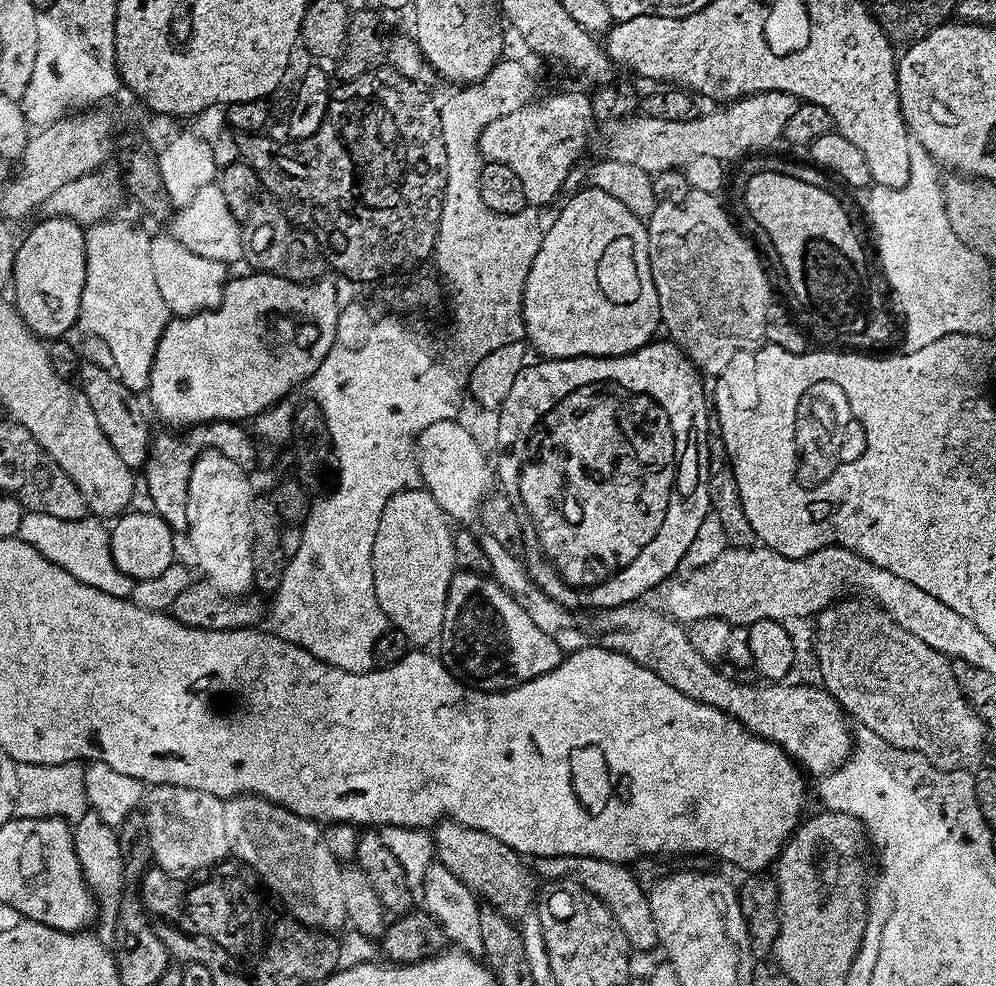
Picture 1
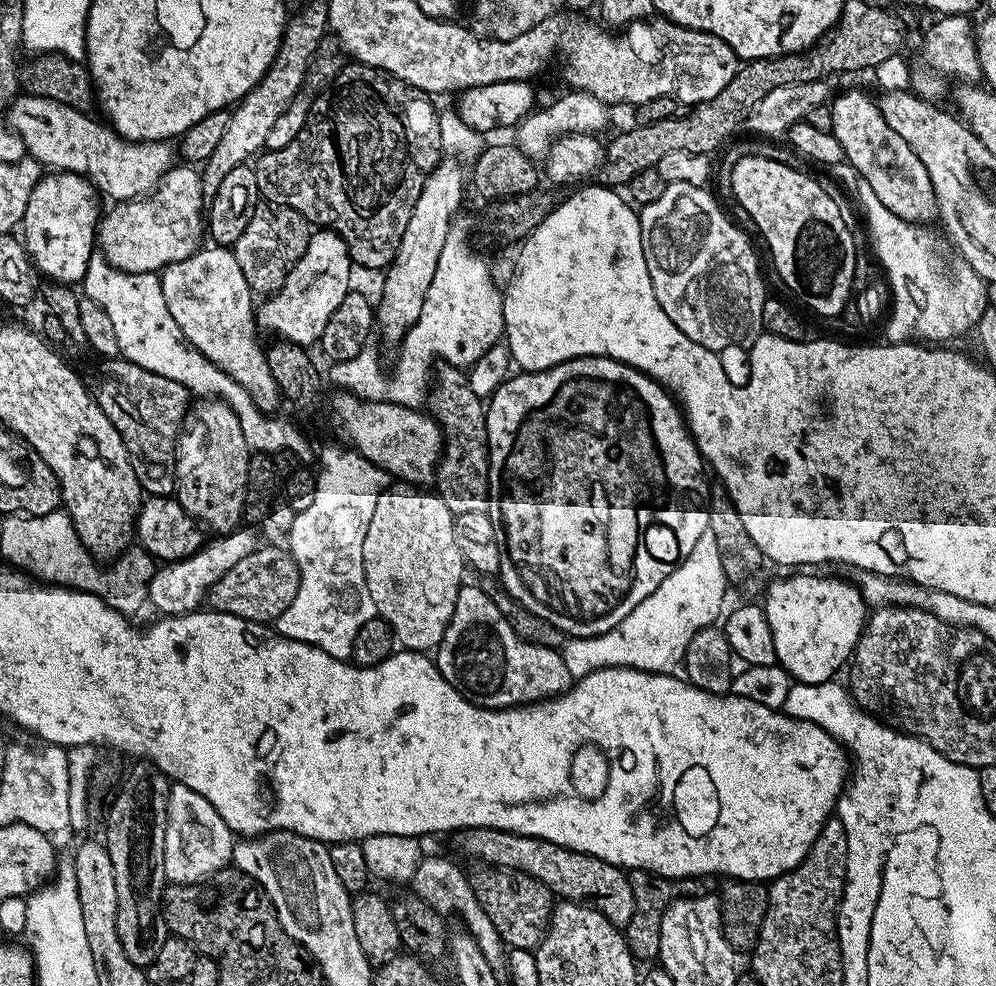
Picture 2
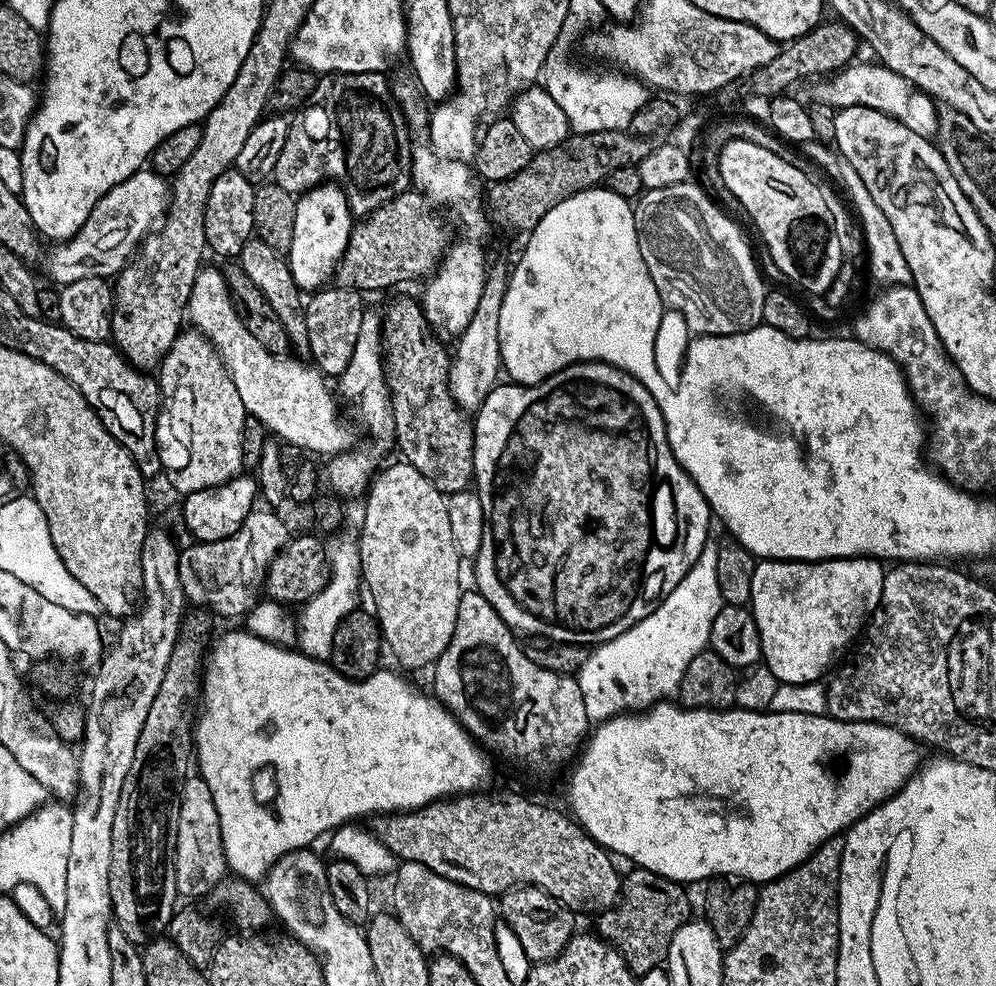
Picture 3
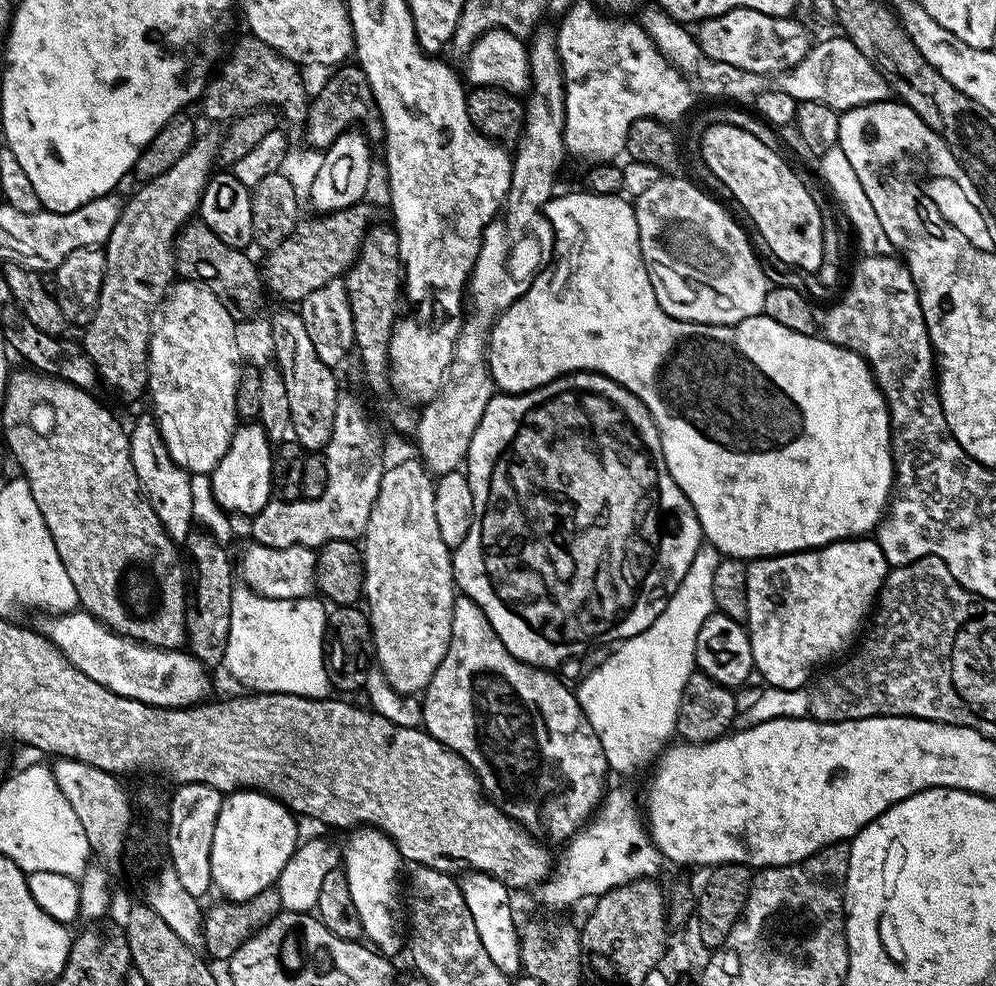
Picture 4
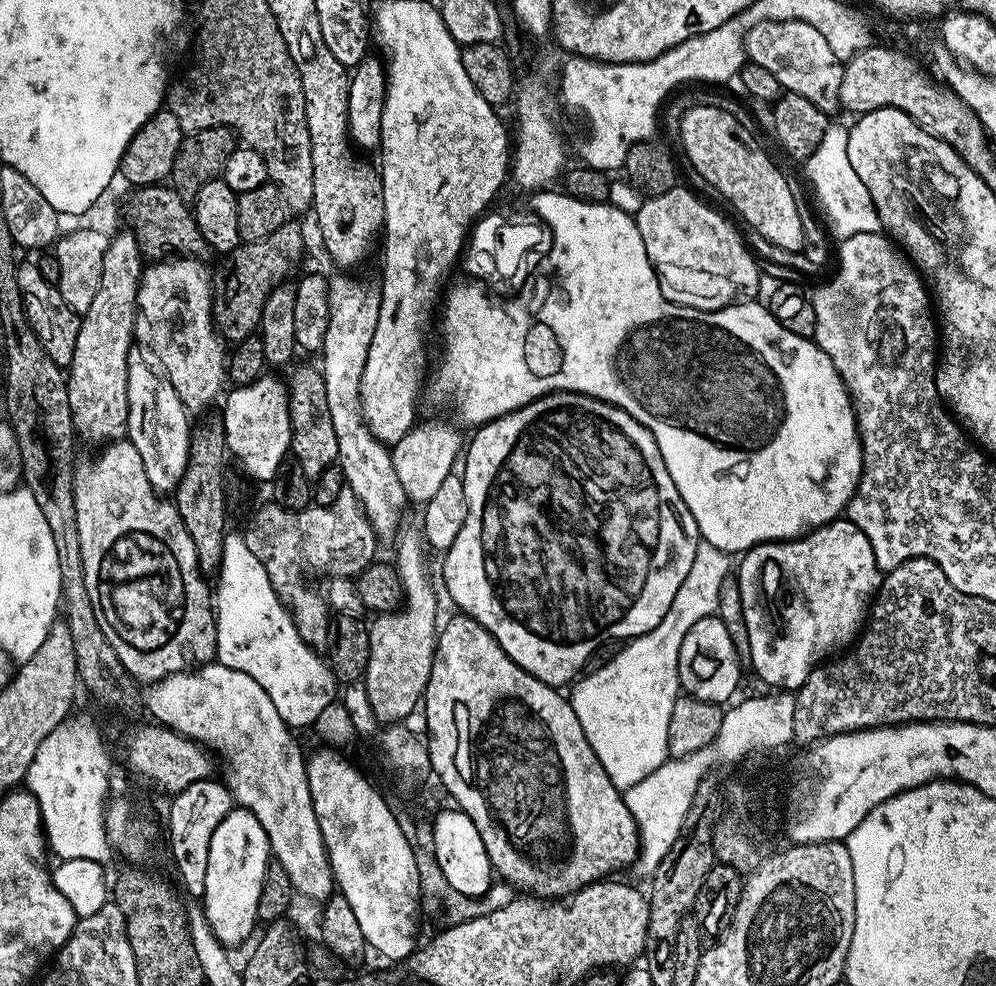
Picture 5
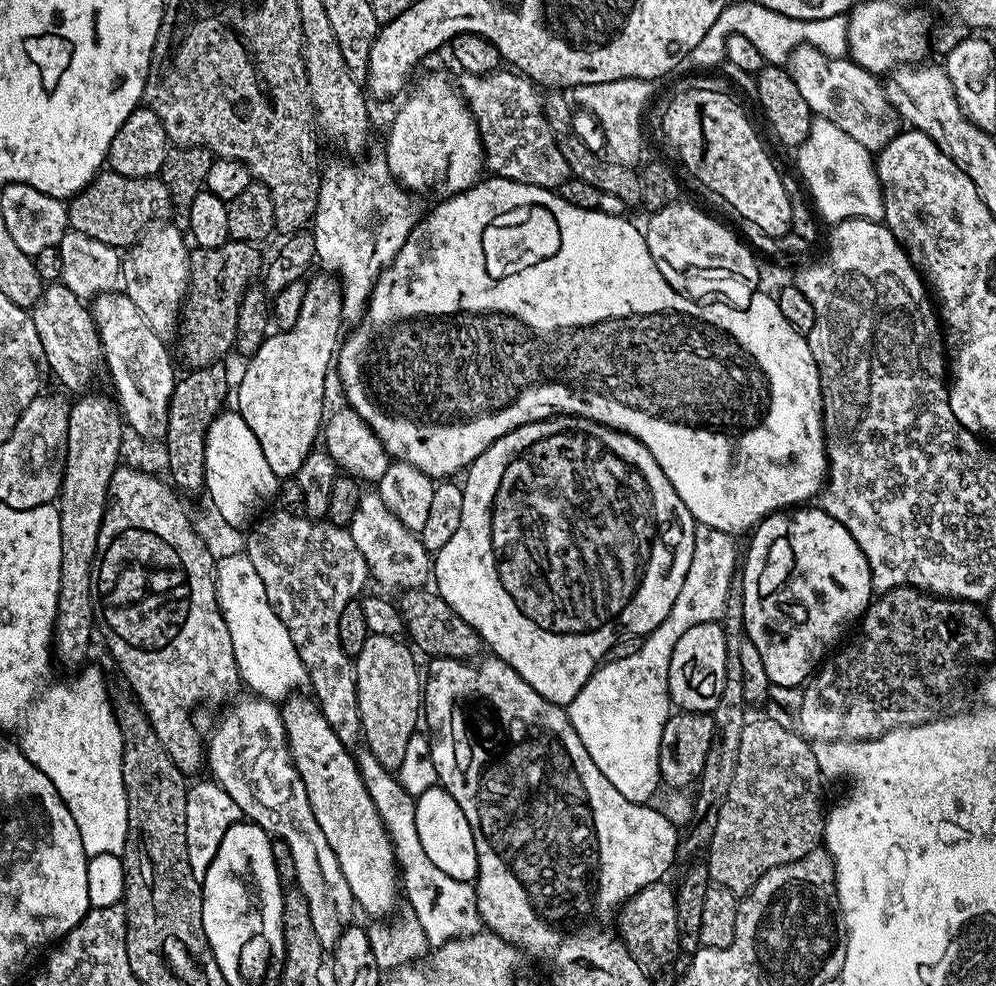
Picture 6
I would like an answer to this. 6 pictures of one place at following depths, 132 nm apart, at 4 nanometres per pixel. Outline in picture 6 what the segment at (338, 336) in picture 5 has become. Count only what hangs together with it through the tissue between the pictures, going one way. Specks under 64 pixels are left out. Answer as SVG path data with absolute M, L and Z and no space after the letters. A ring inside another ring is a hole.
M376 154L369 160L357 159L357 164L332 164L323 169L320 178L320 193L315 217L310 231L316 247L316 258L320 266L331 270L338 277L342 289L342 314L345 321L358 322L368 308L368 299L372 297L372 287L392 263L393 258L402 250L406 238L418 223L413 197L396 181L388 169L388 161L383 155ZM376 490L361 491L360 501L347 530L366 560L369 577L384 588L420 590L430 580L430 553L424 549L419 535L406 528L387 508Z

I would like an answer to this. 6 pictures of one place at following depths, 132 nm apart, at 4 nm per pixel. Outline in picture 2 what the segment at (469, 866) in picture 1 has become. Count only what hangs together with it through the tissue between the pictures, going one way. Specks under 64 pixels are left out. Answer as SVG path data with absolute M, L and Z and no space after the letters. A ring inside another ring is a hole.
M484 866L474 876L474 885L478 902L490 916L495 930L512 950L534 950L540 939L548 931L548 923L552 920L554 897L542 882L525 872L515 872L513 868L494 868Z

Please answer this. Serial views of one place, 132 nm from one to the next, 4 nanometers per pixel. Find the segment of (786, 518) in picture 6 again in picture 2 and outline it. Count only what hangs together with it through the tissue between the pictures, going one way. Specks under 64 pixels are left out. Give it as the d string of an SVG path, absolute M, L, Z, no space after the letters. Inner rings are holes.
M784 576L781 580L776 580L768 588L768 593L762 599L762 607L766 614L766 622L770 622L770 634L774 638L774 650L776 651L776 659L778 664L788 672L793 681L801 684L821 684L827 680L833 679L837 674L836 671L843 666L844 663L853 659L856 644L860 641L860 637L864 634L864 626L870 615L869 605L865 604L864 596L860 593L859 587L855 583L852 584L848 580L839 580L836 576Z

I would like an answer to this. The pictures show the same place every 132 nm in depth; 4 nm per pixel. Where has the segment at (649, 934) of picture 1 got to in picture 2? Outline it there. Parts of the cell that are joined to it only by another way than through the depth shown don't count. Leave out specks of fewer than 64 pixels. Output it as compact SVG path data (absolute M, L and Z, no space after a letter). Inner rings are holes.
M465 828L455 833L456 848L472 860L494 868L513 868L525 872L542 882L551 890L553 897L564 902L582 902L587 908L602 913L606 919L621 930L627 928L636 909L634 890L628 881L628 872L602 858L588 856L569 848L559 848L554 842L542 838L530 838L497 828Z

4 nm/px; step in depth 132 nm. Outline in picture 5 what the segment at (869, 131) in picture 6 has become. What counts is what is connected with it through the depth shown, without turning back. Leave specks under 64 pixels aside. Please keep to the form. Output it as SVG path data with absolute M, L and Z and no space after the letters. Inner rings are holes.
M767 20L748 31L744 37L744 50L751 63L770 70L770 74L778 78L783 91L802 94L802 98L810 98L814 106L829 114L837 111L844 64L834 50L830 50L830 42L826 42L826 38L822 38L814 26L797 20Z

